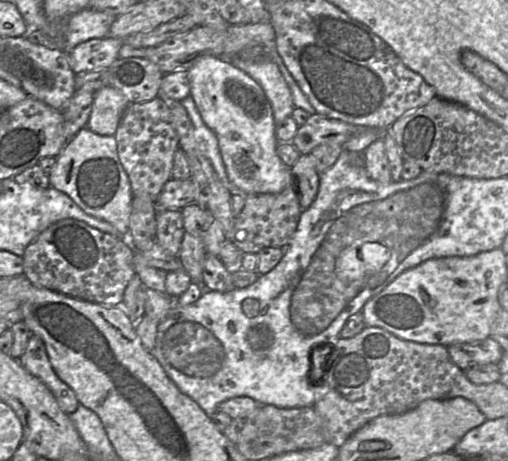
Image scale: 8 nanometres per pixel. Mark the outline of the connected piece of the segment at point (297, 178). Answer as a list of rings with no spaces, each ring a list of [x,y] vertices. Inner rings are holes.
[[[301,154],[296,164],[290,168],[302,210],[310,207],[316,198],[320,175],[316,170],[312,154]]]

